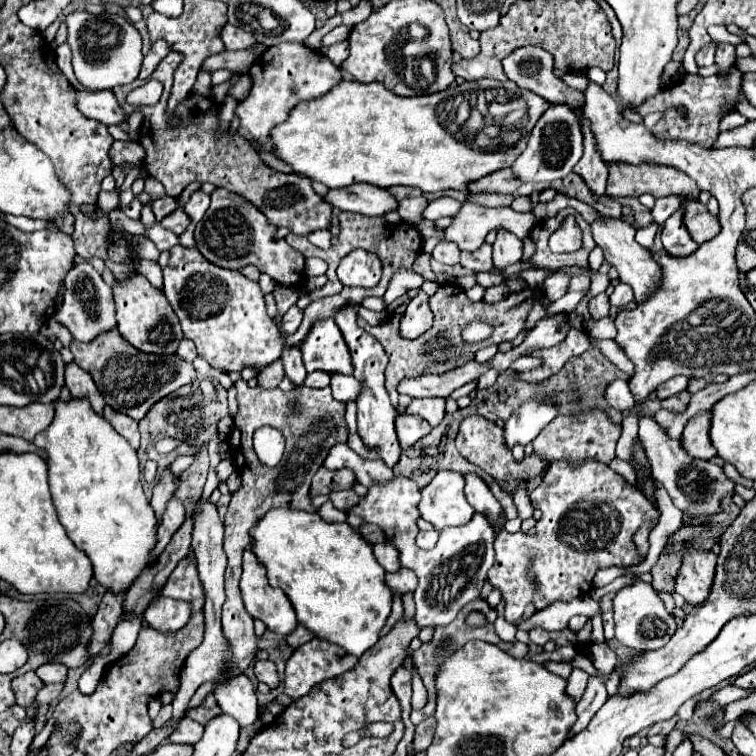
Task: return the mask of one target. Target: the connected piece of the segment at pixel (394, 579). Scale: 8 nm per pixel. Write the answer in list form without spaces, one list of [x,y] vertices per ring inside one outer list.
[[[398,569],[396,573],[386,573],[386,585],[390,587],[392,595],[402,597],[402,595],[406,595],[406,593],[416,589],[418,577],[410,569]]]

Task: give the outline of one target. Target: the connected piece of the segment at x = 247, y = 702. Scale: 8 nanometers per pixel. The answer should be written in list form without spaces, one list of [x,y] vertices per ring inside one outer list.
[[[238,675],[226,685],[218,685],[214,689],[214,697],[220,709],[232,715],[242,727],[252,725],[258,719],[258,699],[256,687],[250,683],[246,675]]]

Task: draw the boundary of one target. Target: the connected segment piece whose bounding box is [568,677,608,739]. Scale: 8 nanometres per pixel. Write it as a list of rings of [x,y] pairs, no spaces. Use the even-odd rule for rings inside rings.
[[[590,677],[588,681],[588,687],[580,699],[580,703],[576,705],[576,723],[572,725],[570,733],[568,733],[568,739],[574,737],[574,733],[580,733],[582,729],[586,729],[586,725],[590,723],[590,717],[594,717],[594,713],[606,703],[608,695],[606,695],[606,687],[604,687],[604,681],[600,677]]]

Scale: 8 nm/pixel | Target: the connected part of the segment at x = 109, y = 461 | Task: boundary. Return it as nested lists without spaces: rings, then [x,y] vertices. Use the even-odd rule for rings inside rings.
[[[58,399],[54,401],[54,407],[56,407],[56,417],[52,425],[40,435],[36,435],[34,445],[46,449],[48,453],[50,493],[60,523],[64,525],[74,545],[80,551],[84,551],[86,557],[92,561],[96,581],[116,595],[124,593],[134,585],[134,581],[144,573],[144,569],[156,563],[152,551],[158,541],[156,537],[158,519],[142,491],[136,451],[130,447],[126,439],[120,437],[120,433],[114,431],[114,427],[104,417],[96,415],[90,409],[90,403],[86,399],[70,399],[68,403]]]

